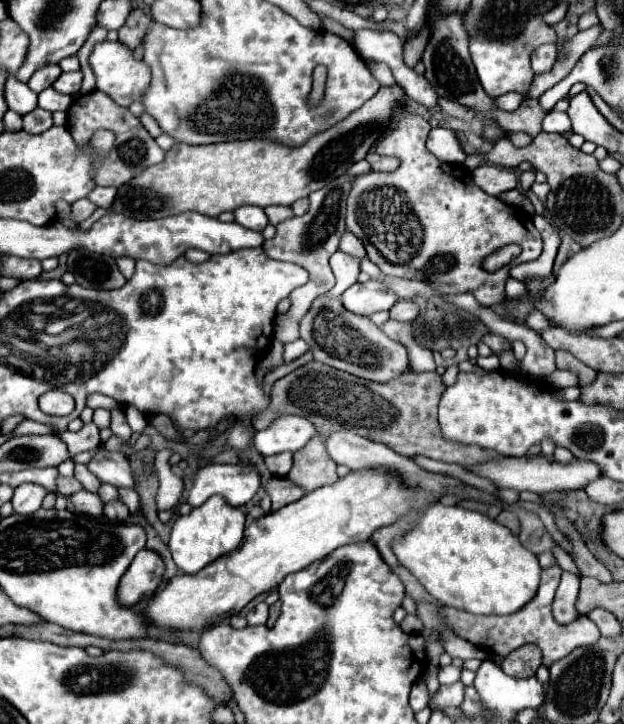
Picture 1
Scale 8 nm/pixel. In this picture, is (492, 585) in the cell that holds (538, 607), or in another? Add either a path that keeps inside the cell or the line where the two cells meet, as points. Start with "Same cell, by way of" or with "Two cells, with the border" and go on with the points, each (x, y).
Two cells, with the border (441, 606), (453, 607), (485, 616), (510, 615), (510, 613), (515, 613), (522, 609), (528, 601), (533, 599), (540, 584), (542, 569)

